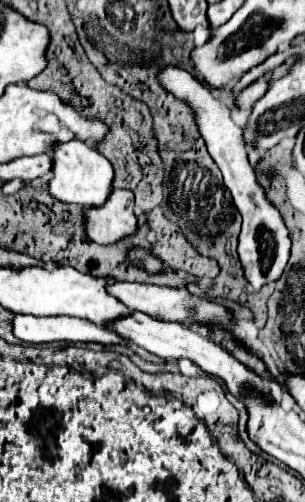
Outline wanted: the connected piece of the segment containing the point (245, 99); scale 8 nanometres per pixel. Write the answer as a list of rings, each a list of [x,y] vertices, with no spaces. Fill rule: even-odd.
[[[265,74],[265,76],[257,78],[251,86],[247,86],[247,88],[239,94],[237,104],[239,104],[241,110],[249,110],[249,106],[253,106],[253,102],[257,102],[257,100],[269,90],[269,78],[271,78],[271,74]]]

